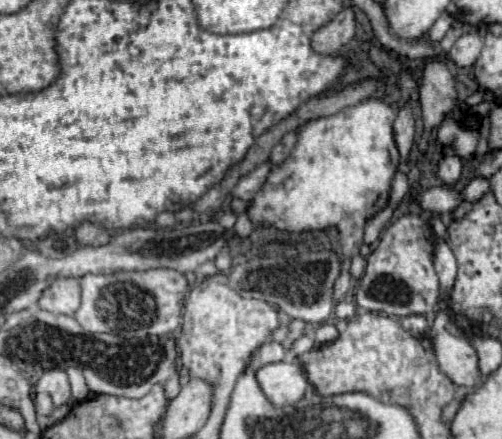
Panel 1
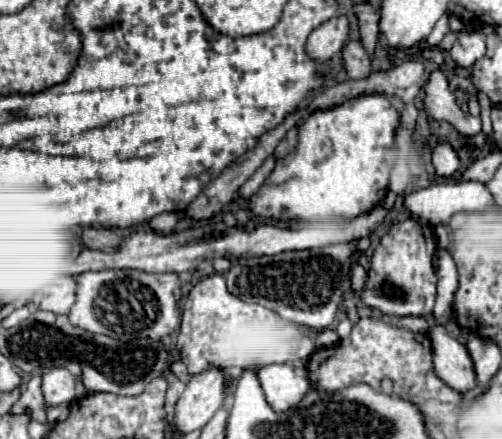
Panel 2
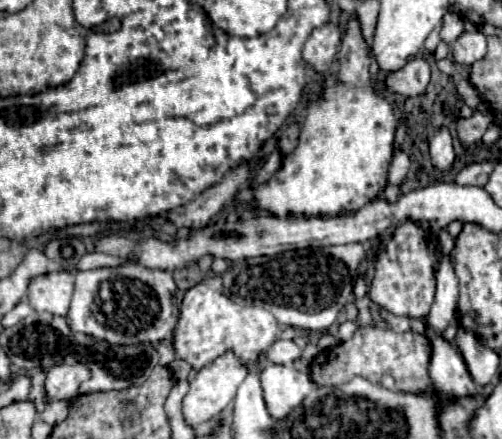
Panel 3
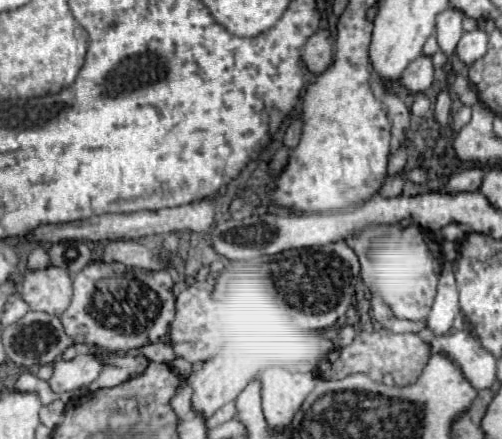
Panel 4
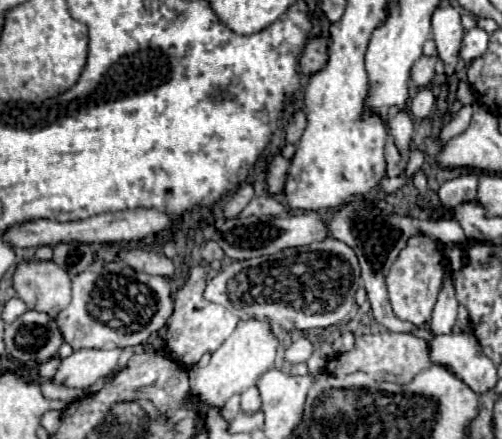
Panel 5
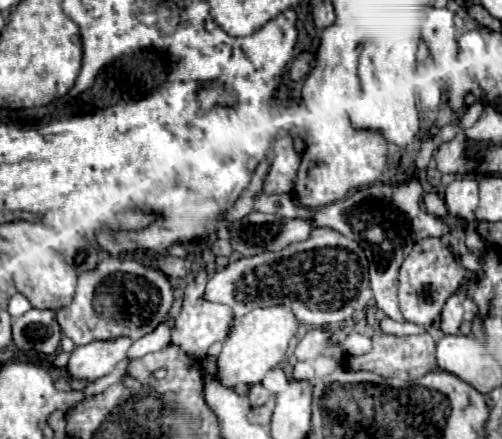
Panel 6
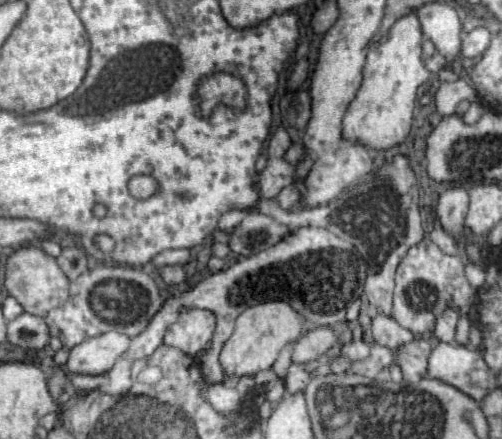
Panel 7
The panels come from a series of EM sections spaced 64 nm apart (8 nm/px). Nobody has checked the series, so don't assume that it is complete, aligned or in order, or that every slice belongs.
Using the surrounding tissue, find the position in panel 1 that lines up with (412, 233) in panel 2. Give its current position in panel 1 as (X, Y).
(412, 233)

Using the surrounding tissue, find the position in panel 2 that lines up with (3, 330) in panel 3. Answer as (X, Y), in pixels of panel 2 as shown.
(3, 330)

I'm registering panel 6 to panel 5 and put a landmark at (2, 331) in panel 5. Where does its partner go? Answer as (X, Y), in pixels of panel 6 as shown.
(8, 328)

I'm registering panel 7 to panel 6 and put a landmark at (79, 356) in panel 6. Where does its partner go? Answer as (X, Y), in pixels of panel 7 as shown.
(73, 359)

